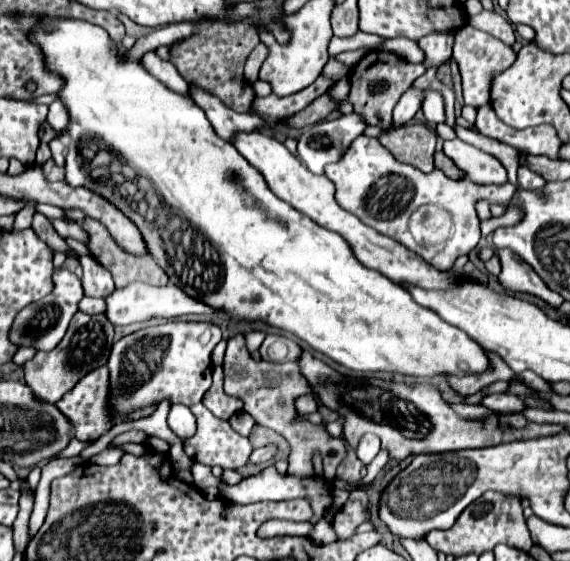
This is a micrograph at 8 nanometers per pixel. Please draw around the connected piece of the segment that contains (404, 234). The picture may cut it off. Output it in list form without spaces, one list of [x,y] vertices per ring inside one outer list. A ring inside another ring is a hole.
[[[365,134],[355,138],[355,142],[337,164],[329,164],[325,168],[325,176],[335,184],[335,198],[341,208],[355,214],[363,224],[375,228],[377,232],[401,242],[439,270],[453,268],[453,262],[459,256],[469,254],[479,244],[481,222],[477,218],[475,204],[479,200],[487,200],[489,204],[509,204],[515,194],[515,186],[511,182],[503,186],[481,186],[471,180],[451,180],[441,170],[423,174],[421,170],[415,170],[415,166],[399,162],[381,142],[377,142],[377,138]],[[423,204],[437,204],[453,214],[455,232],[453,238],[447,240],[447,250],[419,250],[421,246],[413,240],[407,228],[407,220],[409,214]]]

